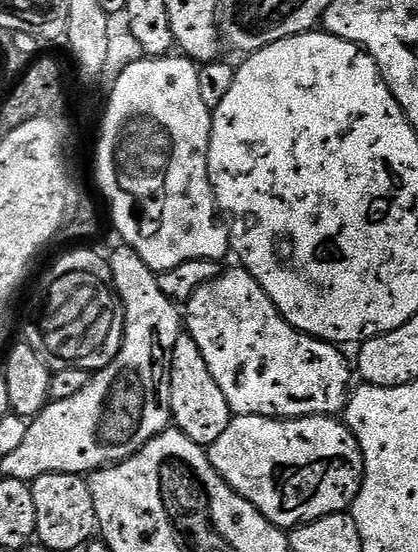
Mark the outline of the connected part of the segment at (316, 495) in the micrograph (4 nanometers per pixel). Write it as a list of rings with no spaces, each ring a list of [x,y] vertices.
[[[239,414],[230,417],[227,429],[224,430],[223,436],[219,436],[219,440],[215,440],[215,444],[207,447],[207,453],[211,464],[215,468],[215,472],[219,472],[219,476],[223,476],[223,480],[229,485],[235,493],[243,496],[254,506],[258,512],[267,520],[271,520],[274,526],[282,528],[296,528],[304,526],[307,522],[314,522],[323,516],[331,516],[348,511],[353,505],[353,501],[357,499],[357,493],[361,487],[361,481],[365,475],[365,458],[361,454],[359,444],[355,440],[355,436],[345,425],[344,421],[338,420],[333,416],[318,416],[316,418],[264,418],[263,416],[247,416]]]

